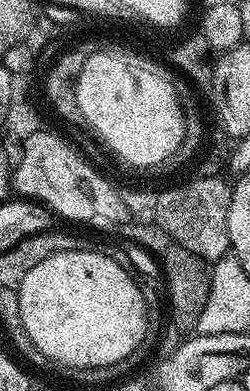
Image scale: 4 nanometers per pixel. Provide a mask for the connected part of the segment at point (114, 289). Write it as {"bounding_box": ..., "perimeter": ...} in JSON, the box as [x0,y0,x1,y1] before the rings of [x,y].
{"bounding_box":[17,247,146,370],"perimeter":[[[94,247],[49,255],[28,271],[17,287],[24,331],[46,356],[47,362],[67,365],[67,370],[118,365],[140,347],[146,333],[146,305],[142,285],[134,282],[134,277],[133,272],[121,268],[115,259]]]}

